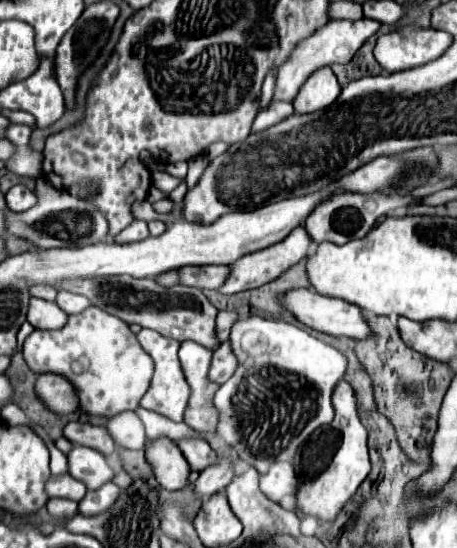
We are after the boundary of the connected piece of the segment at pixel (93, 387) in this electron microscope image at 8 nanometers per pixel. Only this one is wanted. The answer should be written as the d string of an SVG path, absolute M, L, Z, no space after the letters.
M96 306L86 308L78 316L70 316L68 326L62 330L34 330L24 340L22 356L32 372L62 374L62 378L74 382L80 412L104 418L136 410L150 386L154 368L152 358L138 346L136 334L128 324Z

